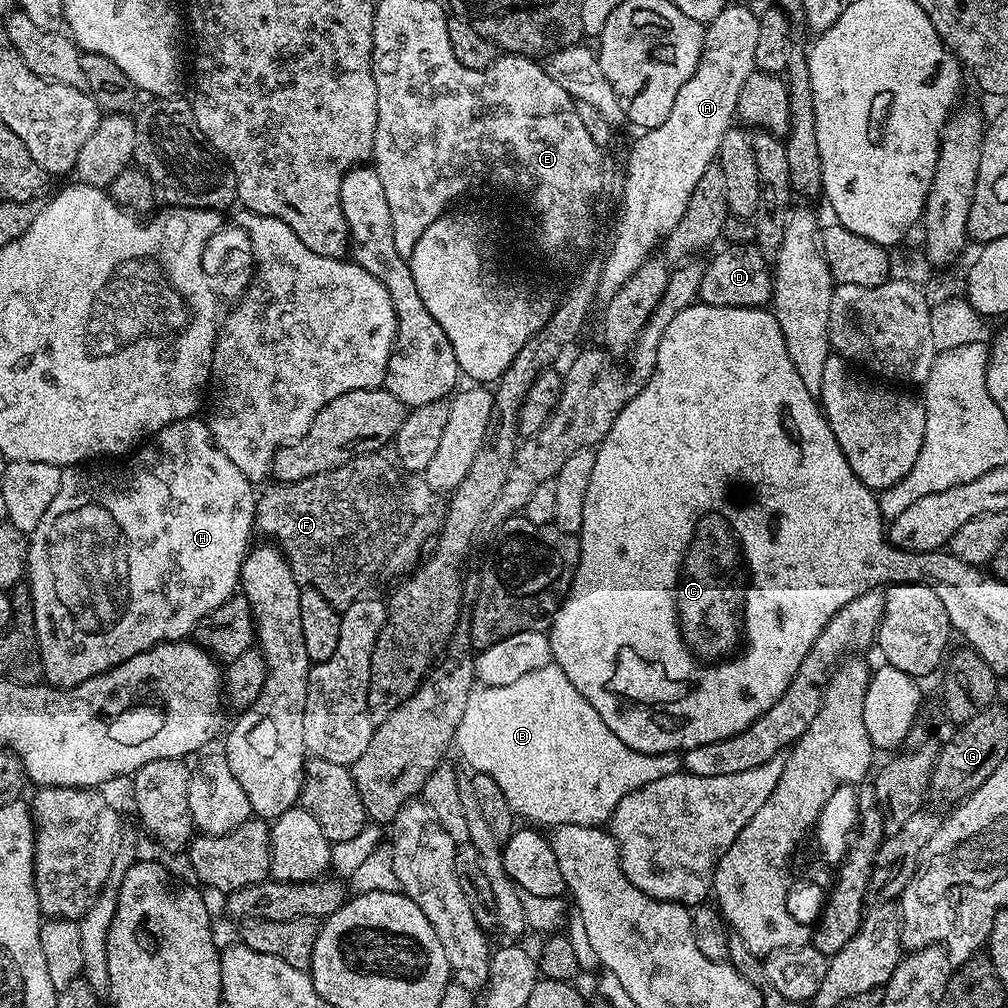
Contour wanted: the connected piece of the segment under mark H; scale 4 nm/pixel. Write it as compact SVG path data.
M200 418L179 420L162 430L158 430L155 436L143 441L139 445L139 452L140 460L134 461L132 468L92 468L96 466L65 467L60 474L60 489L58 490L58 494L54 494L54 502L50 502L50 510L46 510L46 514L42 514L42 518L40 519L44 523L44 544L48 544L48 552L52 552L52 572L56 572L56 588L60 588L60 600L64 600L64 604L68 604L68 608L72 608L72 612L76 612L76 628L80 628L80 636L76 636L76 644L80 644L80 648L68 648L68 652L72 652L72 656L64 656L64 648L60 648L60 656L48 656L48 652L56 652L56 648L40 648L40 657L42 658L42 666L44 667L44 680L51 687L79 688L82 682L86 682L90 678L94 678L98 674L102 674L122 662L126 662L126 658L134 658L134 654L142 654L146 650L150 650L155 644L163 644L170 640L182 640L191 637L195 633L201 618L206 614L210 614L210 610L222 606L222 602L226 602L231 596L237 595L238 585L240 583L240 567L242 566L244 557L248 554L250 547L250 541L248 539L254 536L254 525L256 522L257 493L255 491L252 492L252 488L254 488L253 481L248 480L246 474L242 474L242 470L238 470L238 466L234 466L234 462L230 462L230 458L226 458L226 454L222 454L222 450L218 450L218 446L212 442L212 435L210 434L207 423Z

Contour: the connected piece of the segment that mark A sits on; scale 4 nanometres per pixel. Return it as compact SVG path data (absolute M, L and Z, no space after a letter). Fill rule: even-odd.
M729 3L713 21L704 29L704 52L700 56L694 74L678 90L678 98L674 98L674 106L666 118L656 128L639 133L640 137L632 144L628 152L628 169L624 176L624 209L620 212L620 221L616 224L616 237L612 240L612 249L608 257L603 257L602 274L598 278L597 301L606 302L614 298L614 294L622 288L623 283L653 255L652 252L661 247L662 241L668 237L670 230L678 226L682 214L686 214L686 206L690 202L690 194L694 194L694 186L698 186L702 174L711 164L717 163L722 138L733 127L737 119L736 107L738 94L742 94L742 86L752 72L757 71L754 50L758 50L759 15L751 12L744 4Z

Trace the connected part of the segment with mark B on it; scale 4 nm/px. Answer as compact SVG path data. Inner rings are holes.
M554 662L510 682L510 686L490 688L483 694L485 696L476 694L469 699L456 727L455 747L460 747L473 773L494 778L494 782L502 786L513 813L520 815L521 812L540 824L603 825L611 821L612 811L622 798L626 798L626 794L681 771L682 760L675 752L646 754L630 750L630 746L626 746L626 742L622 742L622 738L602 722L598 710L594 710L578 690L574 690L570 678L566 678Z

